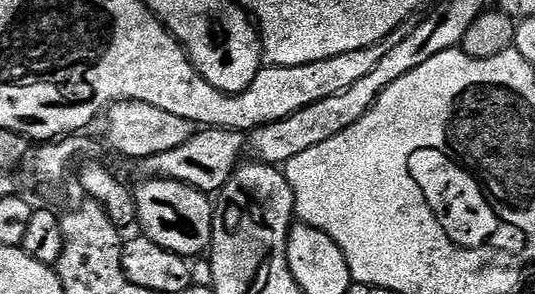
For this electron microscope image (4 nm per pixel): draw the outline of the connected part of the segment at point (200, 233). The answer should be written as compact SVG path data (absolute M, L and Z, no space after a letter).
M147 178L144 184L134 189L138 227L157 246L165 246L178 256L194 258L198 252L206 253L211 246L212 201L208 193L199 192L193 186L176 180Z

